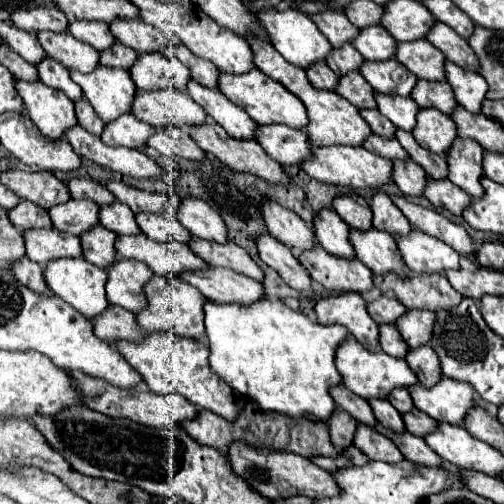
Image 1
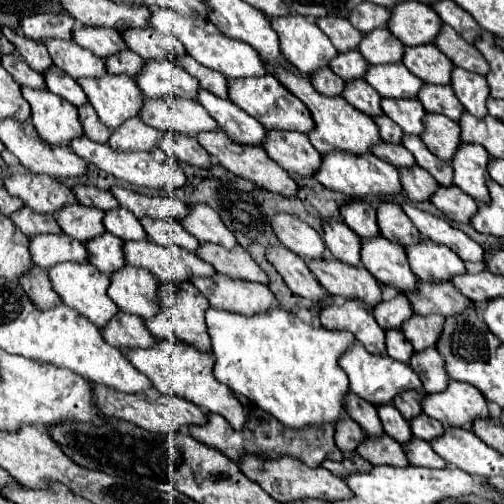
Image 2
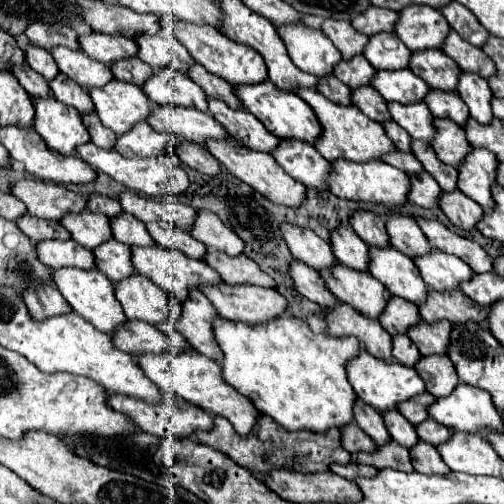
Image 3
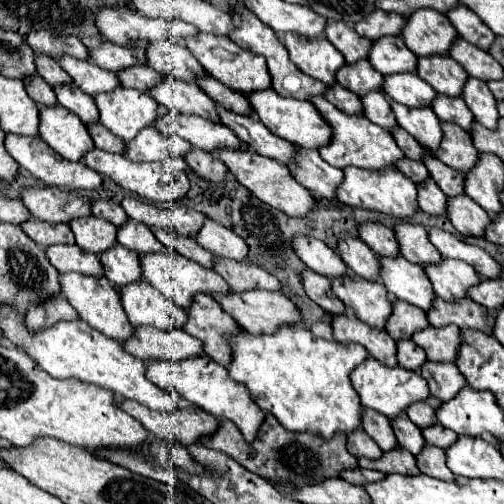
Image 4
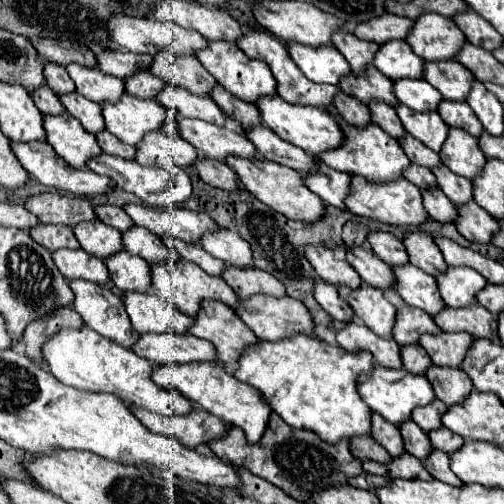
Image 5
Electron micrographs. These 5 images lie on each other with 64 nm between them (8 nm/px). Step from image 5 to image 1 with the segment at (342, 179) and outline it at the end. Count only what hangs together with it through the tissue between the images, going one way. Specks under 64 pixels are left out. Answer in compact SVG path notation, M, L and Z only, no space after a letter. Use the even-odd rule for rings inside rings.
M282 124L260 126L260 136L256 136L264 152L282 166L302 166L304 160L312 160L310 142L304 130L294 130Z

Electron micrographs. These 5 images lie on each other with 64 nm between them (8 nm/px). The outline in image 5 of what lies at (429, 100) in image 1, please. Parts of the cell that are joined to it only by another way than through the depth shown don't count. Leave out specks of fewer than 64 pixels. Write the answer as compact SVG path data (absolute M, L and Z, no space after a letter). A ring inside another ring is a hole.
M442 100L438 114L442 116L442 120L452 126L452 128L460 128L466 130L468 134L480 138L484 128L480 124L480 120L476 118L476 114L472 112L470 106L464 106L466 102L450 102L450 100Z

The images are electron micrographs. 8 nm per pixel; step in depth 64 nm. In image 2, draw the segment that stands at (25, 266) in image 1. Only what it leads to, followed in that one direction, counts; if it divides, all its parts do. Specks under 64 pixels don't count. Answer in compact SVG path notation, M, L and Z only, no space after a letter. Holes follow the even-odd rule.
M34 268L28 272L28 276L20 276L20 284L30 298L30 302L40 310L50 310L58 304L62 304L62 298L54 292L52 282L48 280L48 274L42 268Z

